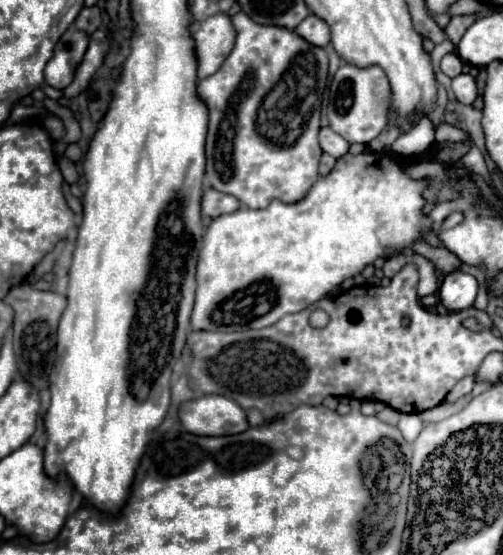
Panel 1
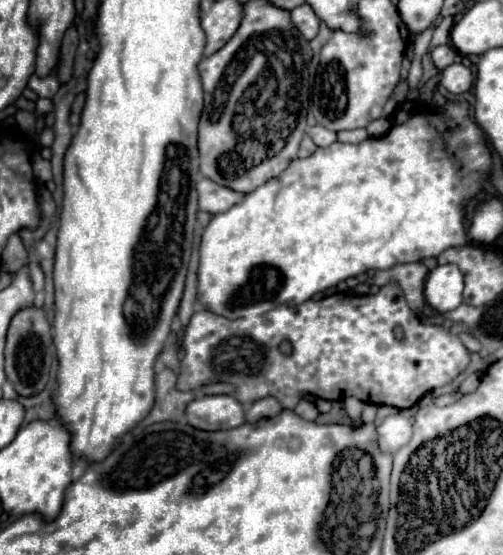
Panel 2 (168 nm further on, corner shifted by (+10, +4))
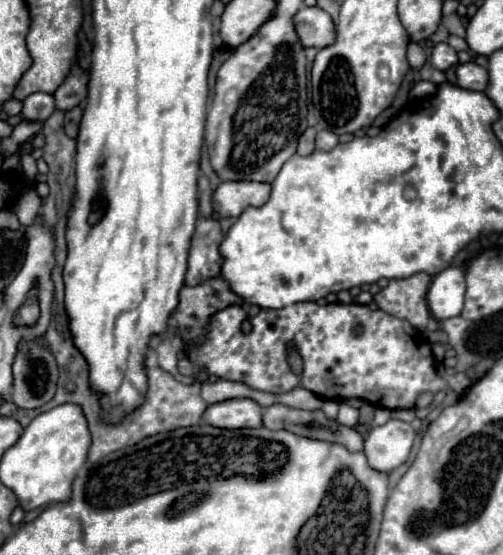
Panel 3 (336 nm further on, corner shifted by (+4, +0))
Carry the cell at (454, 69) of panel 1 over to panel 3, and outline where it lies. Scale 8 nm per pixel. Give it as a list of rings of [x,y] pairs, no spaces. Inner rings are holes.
[[[438,43],[438,45],[434,45],[434,49],[432,49],[430,63],[432,63],[434,69],[446,71],[446,69],[450,69],[452,65],[458,65],[458,55],[456,55],[456,51],[454,51],[448,43]]]

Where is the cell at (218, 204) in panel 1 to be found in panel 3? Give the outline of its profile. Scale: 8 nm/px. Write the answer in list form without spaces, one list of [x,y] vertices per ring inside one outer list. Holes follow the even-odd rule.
[[[224,181],[214,193],[222,217],[240,217],[246,207],[260,207],[270,197],[270,183]]]

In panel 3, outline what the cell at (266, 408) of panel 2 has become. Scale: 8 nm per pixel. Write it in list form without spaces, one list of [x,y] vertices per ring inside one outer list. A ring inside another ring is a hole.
[[[272,405],[264,411],[264,427],[272,431],[286,429],[300,437],[332,441],[332,443],[344,445],[352,453],[364,449],[364,439],[356,429],[328,419],[320,409],[310,413],[310,411],[292,409],[286,405]]]

